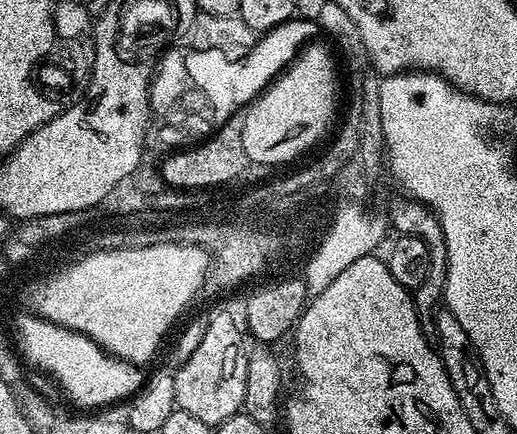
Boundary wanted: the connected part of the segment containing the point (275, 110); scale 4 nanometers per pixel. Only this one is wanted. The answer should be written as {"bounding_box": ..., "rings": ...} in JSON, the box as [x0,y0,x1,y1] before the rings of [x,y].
{"bounding_box":[242,41,336,164],"rings":[[[312,41],[300,48],[296,58],[256,96],[243,112],[242,146],[246,148],[249,164],[288,163],[308,151],[324,135],[332,114],[336,111],[336,63],[332,55],[320,44]]]}

